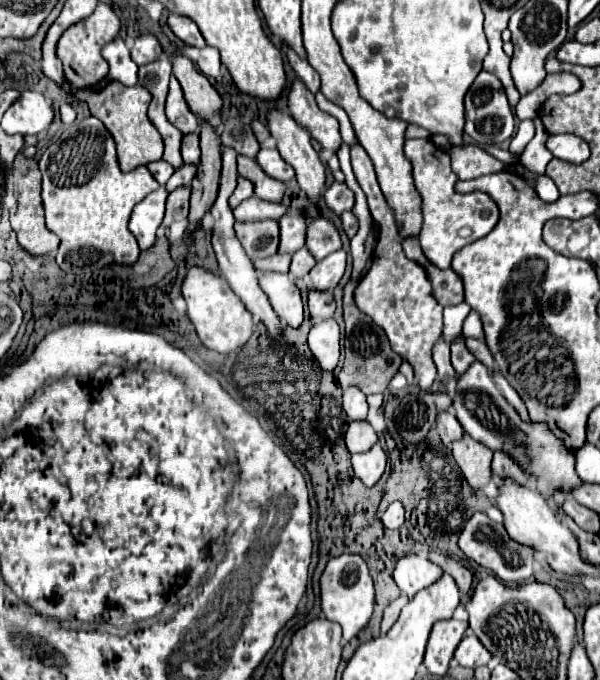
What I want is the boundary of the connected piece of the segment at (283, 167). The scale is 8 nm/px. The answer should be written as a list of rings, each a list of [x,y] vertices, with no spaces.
[[[260,148],[256,160],[258,160],[260,168],[262,168],[268,176],[274,176],[276,180],[288,182],[288,180],[294,178],[292,168],[282,160],[282,156],[278,154],[276,148]]]

